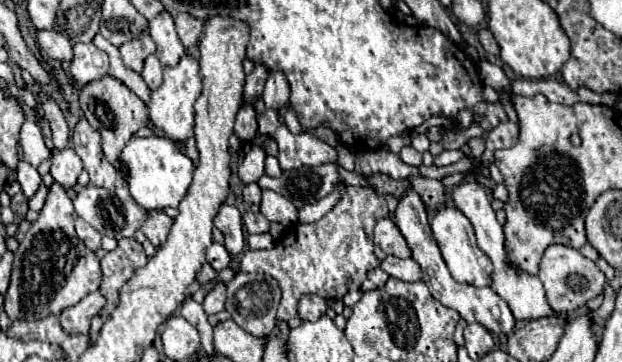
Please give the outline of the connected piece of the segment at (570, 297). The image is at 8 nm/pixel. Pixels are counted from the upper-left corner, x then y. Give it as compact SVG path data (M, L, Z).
M558 244L546 248L546 252L544 252L542 260L540 260L538 278L544 284L550 308L554 312L562 312L562 314L574 314L590 298L596 298L598 294L602 294L602 288L604 288L604 282L606 282L604 274L596 268L596 264L592 260L584 258L574 248L558 246Z

